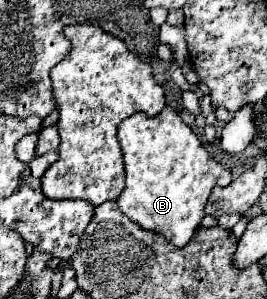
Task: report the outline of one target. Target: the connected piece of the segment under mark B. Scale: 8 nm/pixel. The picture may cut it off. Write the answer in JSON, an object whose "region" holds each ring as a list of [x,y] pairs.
{"region":[[[165,107],[159,115],[131,115],[119,125],[119,143],[125,159],[127,183],[117,199],[119,209],[143,229],[165,235],[173,245],[185,247],[205,217],[205,203],[215,185],[229,185],[231,171],[217,163],[187,127],[179,113]]]}

